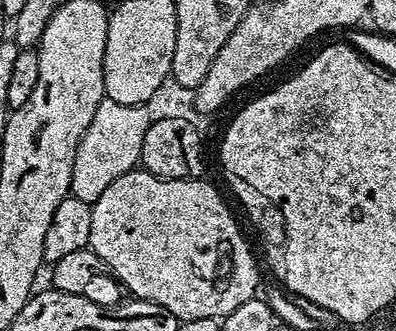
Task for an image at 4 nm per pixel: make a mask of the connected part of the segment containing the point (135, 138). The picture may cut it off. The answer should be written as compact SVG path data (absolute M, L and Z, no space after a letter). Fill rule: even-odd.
M104 99L99 109L95 109L95 117L91 117L91 125L87 125L75 149L73 180L69 186L72 198L92 205L103 193L103 189L111 185L111 181L119 181L119 177L134 170L141 162L143 137L147 137L150 122L145 105L132 107Z

